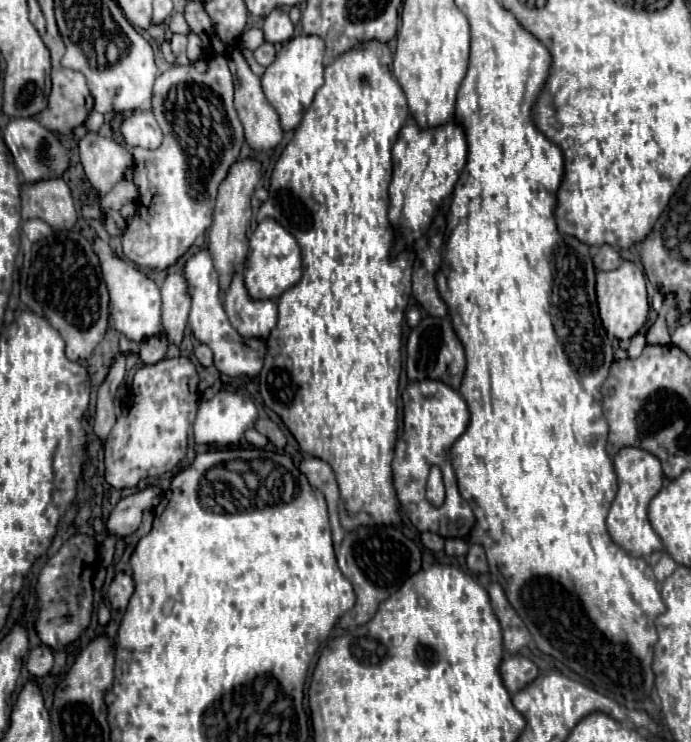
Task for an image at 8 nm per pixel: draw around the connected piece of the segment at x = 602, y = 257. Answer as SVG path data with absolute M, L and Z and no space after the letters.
M602 245L600 251L594 255L594 267L596 269L602 269L602 271L610 271L610 269L616 269L618 265L622 263L618 251L610 245Z

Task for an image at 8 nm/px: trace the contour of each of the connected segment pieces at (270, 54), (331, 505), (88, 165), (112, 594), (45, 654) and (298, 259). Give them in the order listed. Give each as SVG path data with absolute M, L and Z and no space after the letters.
M262 43L256 51L254 51L254 59L260 63L260 65L264 65L264 67L268 67L272 61L274 61L274 55L276 55L276 49L274 49L274 45L272 43Z
M308 457L304 461L300 461L298 465L300 473L306 475L306 479L310 481L312 487L320 489L326 499L328 499L328 513L330 513L330 523L332 523L332 537L334 537L334 547L338 549L338 545L342 543L344 539L344 529L340 527L338 523L338 499L340 499L340 493L338 493L338 485L336 485L336 479L334 479L334 473L330 469L328 463L316 459L316 457Z
M92 111L86 119L86 127L90 129L90 133L80 141L80 161L84 165L86 177L104 195L114 183L124 177L126 169L132 163L132 153L122 143L98 137L96 131L102 123L104 115L100 115L98 111Z
M118 573L108 589L108 599L114 611L124 611L134 593L134 581L128 573Z
M40 645L40 647L36 647L36 649L30 651L26 667L28 667L28 671L34 677L48 675L50 669L52 669L52 665L54 665L54 655L52 655L52 649L48 645Z
M272 217L264 219L250 237L244 281L252 299L278 299L286 289L294 287L302 277L302 251L292 233L288 233Z

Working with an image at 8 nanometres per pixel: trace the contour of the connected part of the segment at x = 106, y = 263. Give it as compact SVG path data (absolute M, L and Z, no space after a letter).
M102 239L94 241L94 249L96 249L96 255L100 257L102 275L110 291L110 323L132 341L144 341L152 335L158 335L162 331L158 285L150 277L146 277L136 265L114 257L108 243L104 243Z

